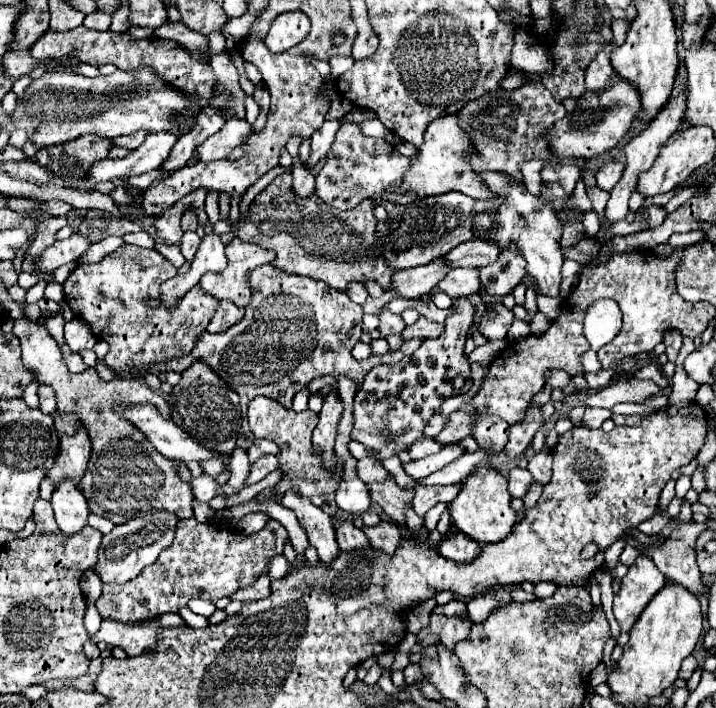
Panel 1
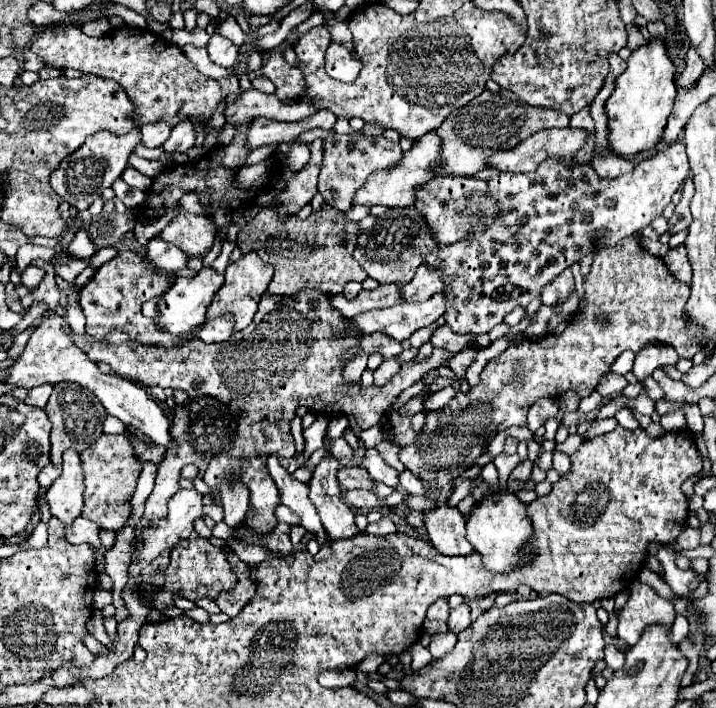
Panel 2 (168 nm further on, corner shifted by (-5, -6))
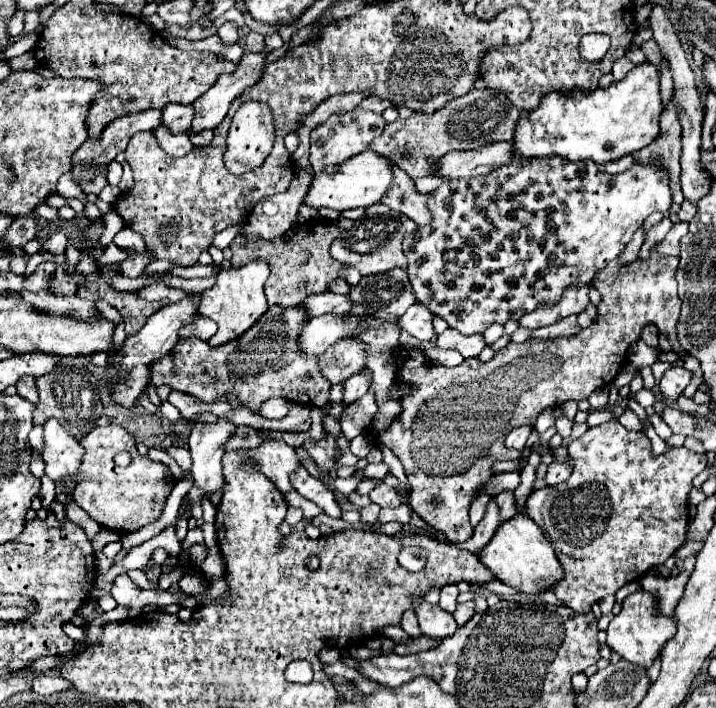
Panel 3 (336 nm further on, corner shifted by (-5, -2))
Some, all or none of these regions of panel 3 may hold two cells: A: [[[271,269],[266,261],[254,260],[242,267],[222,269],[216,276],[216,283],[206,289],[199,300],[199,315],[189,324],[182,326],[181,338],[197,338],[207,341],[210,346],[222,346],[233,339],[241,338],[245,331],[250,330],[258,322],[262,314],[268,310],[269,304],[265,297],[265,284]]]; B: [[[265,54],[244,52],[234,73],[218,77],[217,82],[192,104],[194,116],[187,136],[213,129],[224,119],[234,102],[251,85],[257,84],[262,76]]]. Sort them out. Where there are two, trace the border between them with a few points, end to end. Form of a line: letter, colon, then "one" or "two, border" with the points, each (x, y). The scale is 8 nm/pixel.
A: two, border (200, 316), (206, 316), (217, 326), (208, 341)
B: one

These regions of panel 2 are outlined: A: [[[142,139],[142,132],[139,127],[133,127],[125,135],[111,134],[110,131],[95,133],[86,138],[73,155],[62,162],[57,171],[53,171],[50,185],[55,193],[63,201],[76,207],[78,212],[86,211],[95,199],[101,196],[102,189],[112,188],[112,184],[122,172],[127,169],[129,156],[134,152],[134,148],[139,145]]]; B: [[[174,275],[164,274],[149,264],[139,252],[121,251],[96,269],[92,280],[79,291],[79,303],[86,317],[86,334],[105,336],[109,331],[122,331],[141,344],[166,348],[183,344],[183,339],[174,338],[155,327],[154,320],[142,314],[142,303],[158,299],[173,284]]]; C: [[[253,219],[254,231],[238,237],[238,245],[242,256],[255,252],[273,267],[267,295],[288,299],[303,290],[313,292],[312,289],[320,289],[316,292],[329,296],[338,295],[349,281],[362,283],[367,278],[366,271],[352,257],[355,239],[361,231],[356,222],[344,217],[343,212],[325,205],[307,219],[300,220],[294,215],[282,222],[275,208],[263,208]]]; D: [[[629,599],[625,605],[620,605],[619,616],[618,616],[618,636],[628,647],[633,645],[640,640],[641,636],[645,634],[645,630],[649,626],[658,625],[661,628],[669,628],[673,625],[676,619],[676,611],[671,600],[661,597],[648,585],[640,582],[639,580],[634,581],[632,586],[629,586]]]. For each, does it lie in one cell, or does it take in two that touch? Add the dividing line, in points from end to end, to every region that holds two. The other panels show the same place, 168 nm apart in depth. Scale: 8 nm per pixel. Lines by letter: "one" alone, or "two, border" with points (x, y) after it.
A: one
B: one
C: one
D: one

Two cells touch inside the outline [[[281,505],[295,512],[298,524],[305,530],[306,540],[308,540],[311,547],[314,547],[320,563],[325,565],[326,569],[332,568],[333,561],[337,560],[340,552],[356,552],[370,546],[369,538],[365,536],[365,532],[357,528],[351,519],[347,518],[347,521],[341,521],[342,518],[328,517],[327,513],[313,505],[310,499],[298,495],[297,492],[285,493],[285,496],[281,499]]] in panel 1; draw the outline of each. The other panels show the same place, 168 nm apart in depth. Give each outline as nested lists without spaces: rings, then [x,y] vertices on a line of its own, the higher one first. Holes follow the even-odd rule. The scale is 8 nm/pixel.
[[[294,491],[285,493],[281,505],[295,512],[298,524],[305,530],[306,540],[316,550],[320,563],[325,565],[326,569],[332,568],[333,561],[340,555],[333,526],[335,519],[328,517],[327,513],[313,505],[310,499]]]
[[[342,518],[335,519],[333,523],[340,552],[356,552],[369,548],[369,538],[365,536],[365,532],[357,528],[351,519],[347,519],[347,521],[341,521]]]

